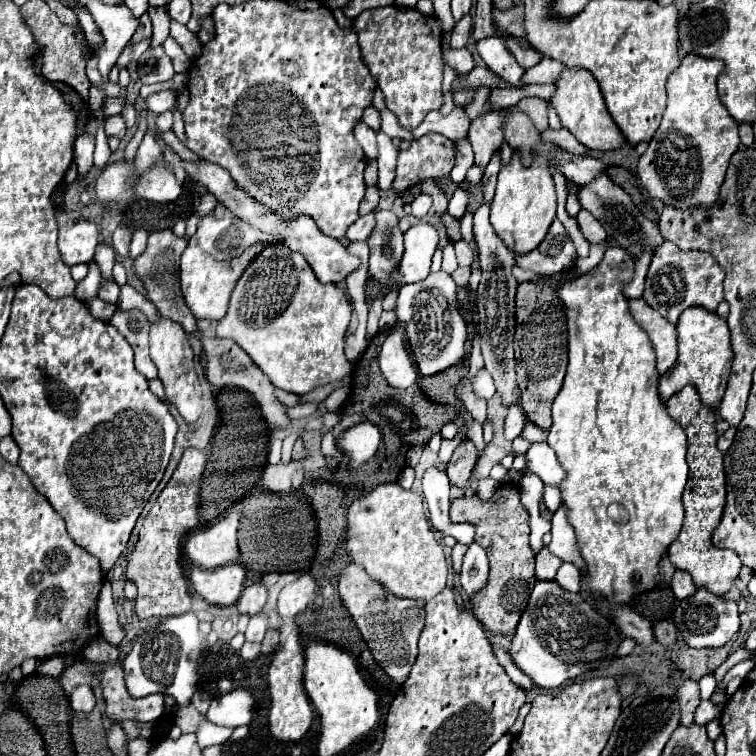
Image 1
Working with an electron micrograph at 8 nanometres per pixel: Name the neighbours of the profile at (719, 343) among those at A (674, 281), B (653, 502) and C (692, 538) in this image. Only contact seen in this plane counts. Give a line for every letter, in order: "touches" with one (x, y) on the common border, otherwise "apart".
A: touches (694, 306)
B: touches (658, 392)
C: touches (698, 395)

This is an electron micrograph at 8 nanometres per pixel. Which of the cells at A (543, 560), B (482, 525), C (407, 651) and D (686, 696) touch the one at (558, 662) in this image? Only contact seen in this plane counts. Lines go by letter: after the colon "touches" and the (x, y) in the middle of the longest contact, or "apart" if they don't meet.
A: touches (545, 580)
B: touches (525, 606)
C: apart
D: apart

